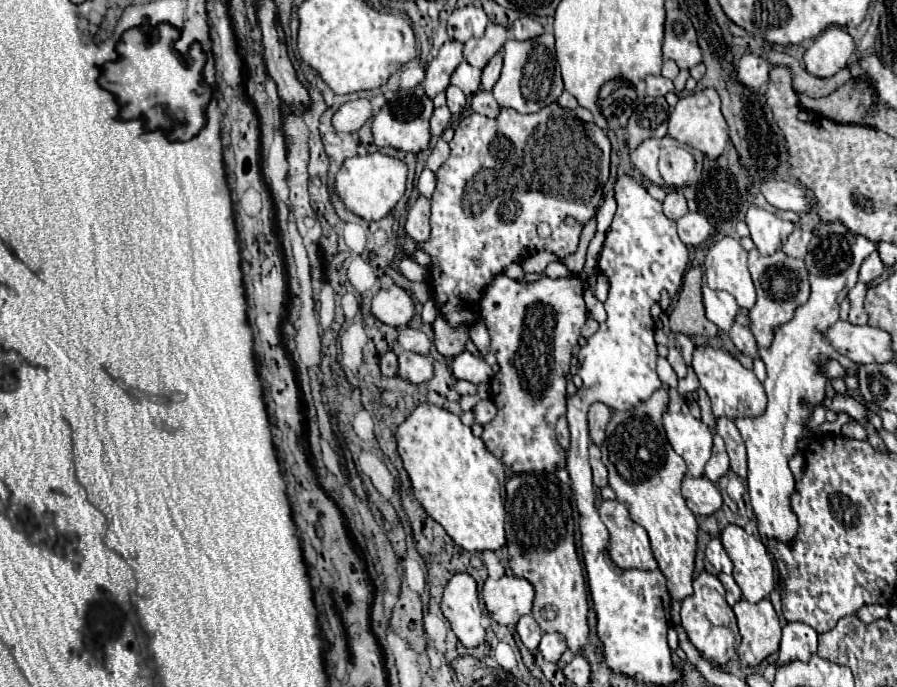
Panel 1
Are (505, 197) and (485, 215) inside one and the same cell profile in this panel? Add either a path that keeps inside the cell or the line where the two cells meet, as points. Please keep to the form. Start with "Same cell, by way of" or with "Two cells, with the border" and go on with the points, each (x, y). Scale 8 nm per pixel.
Same cell, by way of (491, 207)

